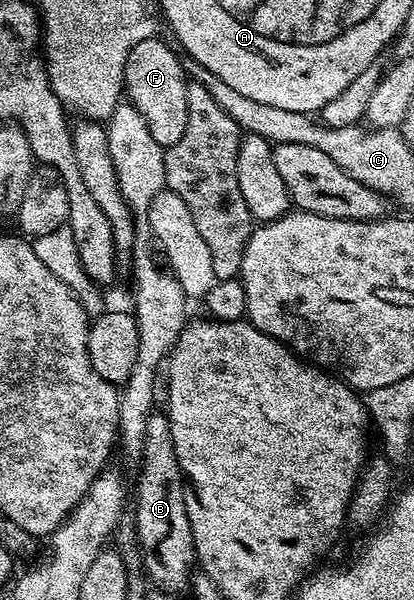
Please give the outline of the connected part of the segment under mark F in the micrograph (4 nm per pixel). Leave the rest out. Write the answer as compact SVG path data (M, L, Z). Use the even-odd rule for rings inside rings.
M159 36L142 39L134 51L130 51L130 59L126 59L124 72L124 93L127 100L146 119L146 127L150 127L150 135L163 149L169 149L186 131L186 91L189 78L180 61L160 42Z

